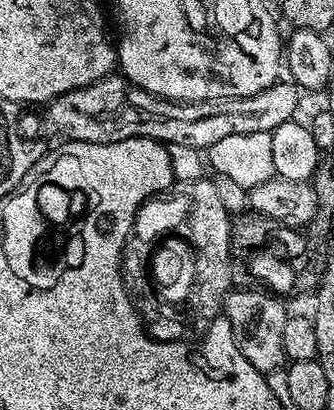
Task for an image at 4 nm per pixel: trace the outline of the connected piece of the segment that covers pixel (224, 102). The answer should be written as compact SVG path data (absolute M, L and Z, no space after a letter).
M111 73L105 79L97 79L92 85L72 89L60 97L51 99L45 104L46 119L54 131L59 131L66 141L76 143L115 143L129 139L155 139L157 143L172 145L192 145L199 149L207 149L215 145L223 137L248 133L271 133L284 122L293 120L298 114L298 95L300 88L293 81L279 81L268 89L260 89L260 93L252 93L252 97L212 97L198 99L195 103L177 103L175 99L162 99L158 95L148 93L144 89L127 85L121 74Z

